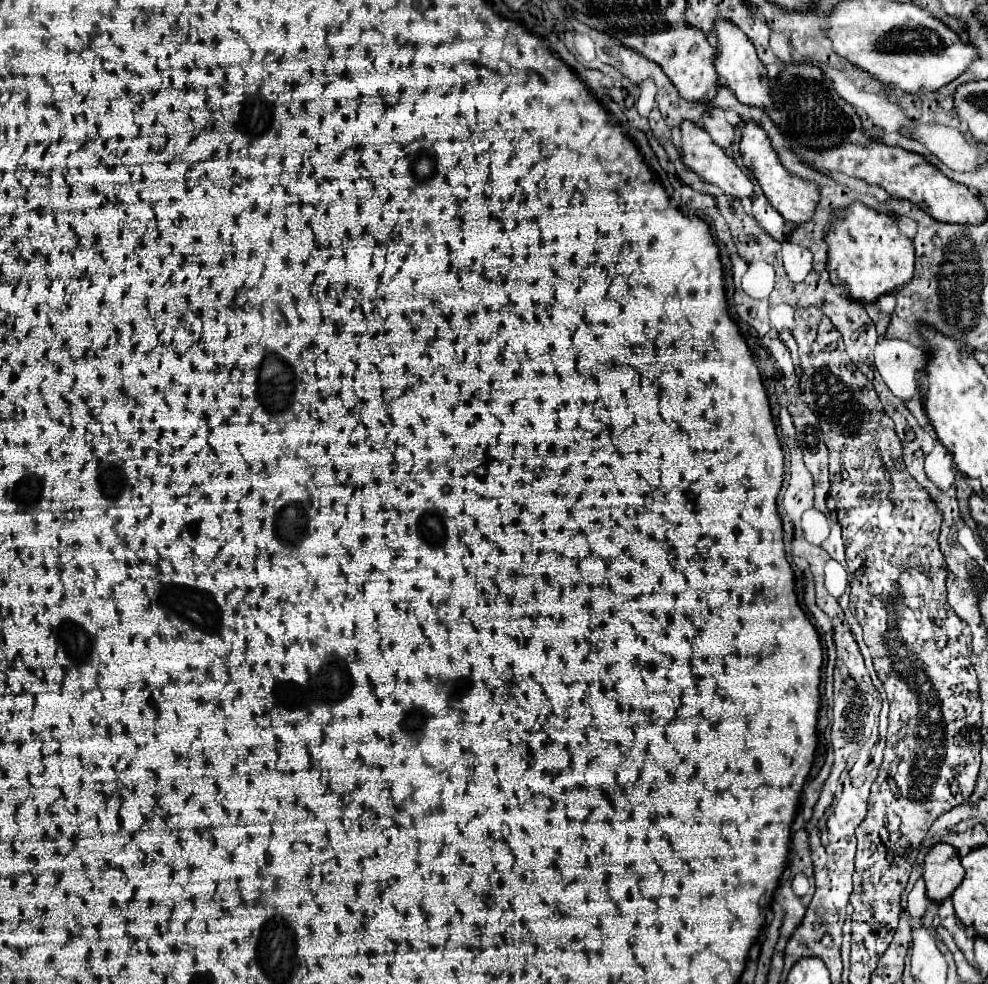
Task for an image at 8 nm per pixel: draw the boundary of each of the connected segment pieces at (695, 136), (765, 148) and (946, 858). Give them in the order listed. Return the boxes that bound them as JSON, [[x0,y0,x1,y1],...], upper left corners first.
[[680,121,754,199],[740,121,820,225],[924,843,964,903]]

